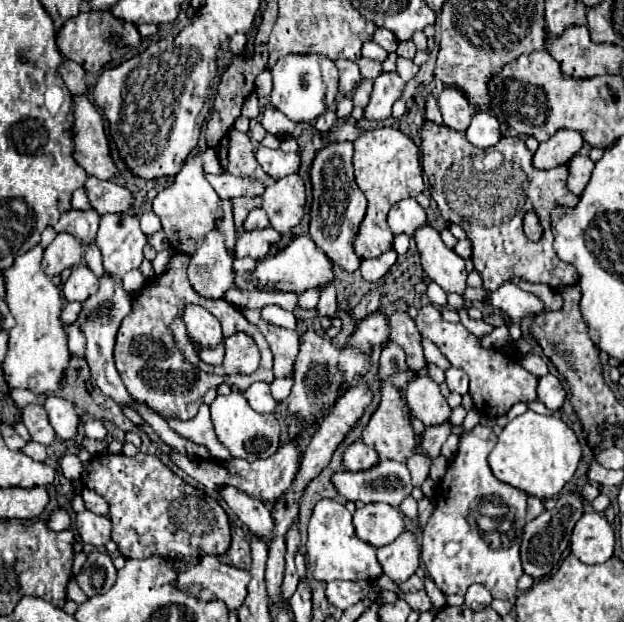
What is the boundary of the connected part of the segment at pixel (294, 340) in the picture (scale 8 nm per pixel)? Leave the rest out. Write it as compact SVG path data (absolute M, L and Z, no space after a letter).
M246 310L246 320L256 324L268 340L270 350L274 354L274 376L276 378L292 376L292 364L298 354L298 332L268 324L260 316L260 310Z

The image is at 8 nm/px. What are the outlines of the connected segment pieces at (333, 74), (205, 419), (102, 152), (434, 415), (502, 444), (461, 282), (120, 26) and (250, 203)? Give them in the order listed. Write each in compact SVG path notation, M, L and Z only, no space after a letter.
M288 54L276 62L270 70L274 76L274 88L270 94L272 104L294 122L316 120L338 94L338 70L334 62L318 54Z
M206 404L200 408L196 418L192 418L192 420L182 422L182 420L176 420L176 418L168 418L166 422L176 434L184 436L186 440L190 440L194 444L206 446L210 456L214 456L218 460L230 460L232 458L232 454L216 438L216 432L214 432L214 426L212 426L212 420L210 420L210 412L208 412Z
M74 96L74 160L88 176L110 180L116 176L116 166L110 158L104 120L98 108L86 96Z
M420 372L406 388L406 400L414 416L420 418L426 426L442 424L450 418L450 406L440 394L436 382L432 382L426 372Z
M526 410L522 416L516 416L506 424L488 456L488 464L500 482L520 488L530 496L548 500L556 498L560 490L572 480L580 456L582 450L576 434L560 418L540 416L532 410Z
M424 226L414 234L416 246L422 258L426 276L440 284L446 294L462 294L466 290L466 268L464 260L442 242L440 234L432 226Z
M92 10L80 12L78 16L70 18L62 30L58 32L58 50L64 58L78 62L86 72L102 72L106 64L112 60L122 60L140 48L140 34L138 28L130 22L116 20L110 10Z
M232 198L232 208L234 208L234 222L236 222L236 230L242 226L242 222L246 220L246 214L260 206L260 198Z

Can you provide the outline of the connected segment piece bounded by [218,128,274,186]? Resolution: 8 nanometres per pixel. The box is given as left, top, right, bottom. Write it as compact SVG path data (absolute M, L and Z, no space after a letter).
M232 128L220 140L218 158L220 158L220 164L226 172L232 172L232 174L242 176L242 178L254 178L254 180L260 180L262 184L270 186L274 180L260 168L252 150L254 148L252 148L248 134L242 134L242 132Z

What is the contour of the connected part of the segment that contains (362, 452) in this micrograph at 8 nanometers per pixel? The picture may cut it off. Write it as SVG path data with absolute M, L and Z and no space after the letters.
M362 440L350 444L344 452L344 468L350 472L364 472L368 468L374 468L378 462L380 458L376 456L376 450L368 448Z

